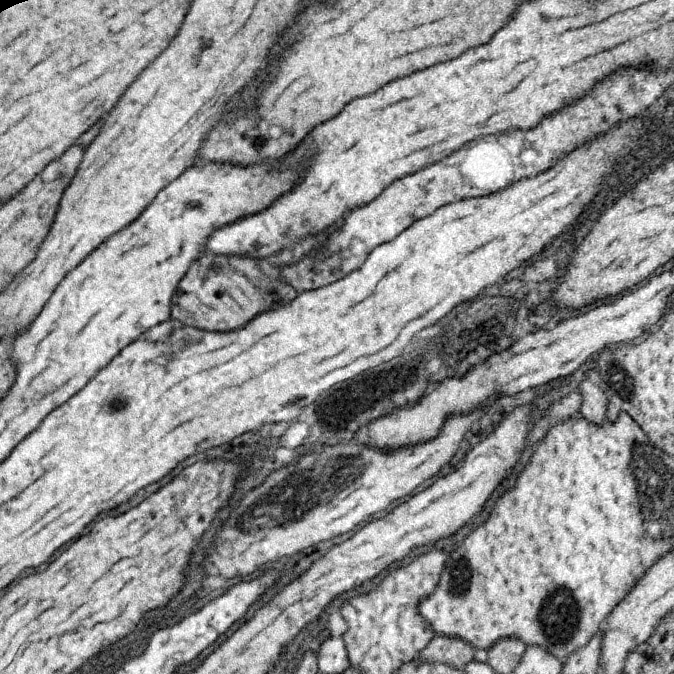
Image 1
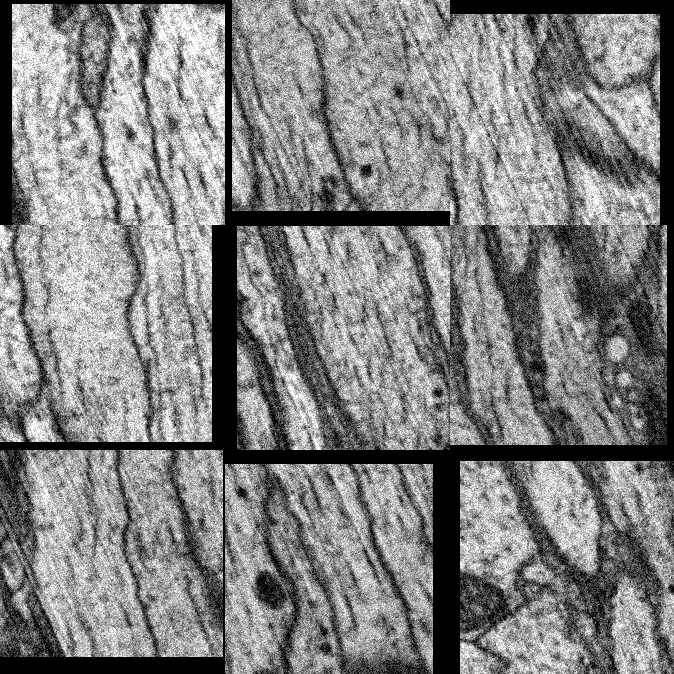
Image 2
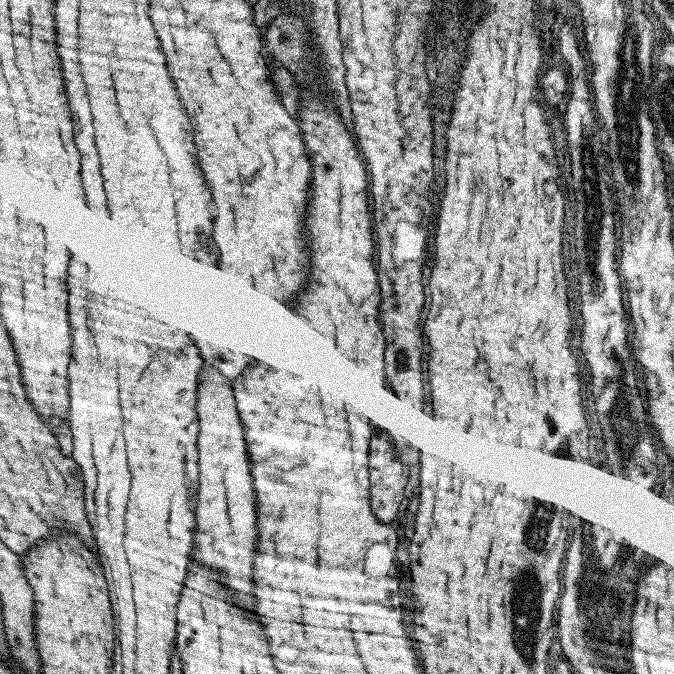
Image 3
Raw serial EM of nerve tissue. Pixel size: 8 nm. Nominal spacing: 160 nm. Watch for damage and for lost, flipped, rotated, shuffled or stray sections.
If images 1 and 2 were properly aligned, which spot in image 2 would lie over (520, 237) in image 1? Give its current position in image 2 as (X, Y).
(62, 545)

